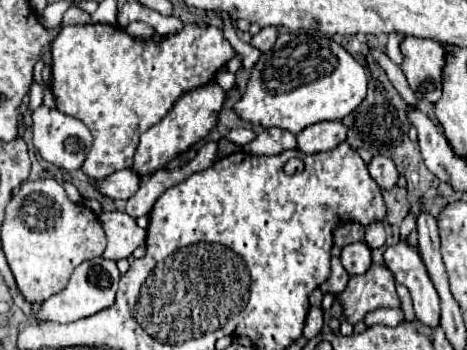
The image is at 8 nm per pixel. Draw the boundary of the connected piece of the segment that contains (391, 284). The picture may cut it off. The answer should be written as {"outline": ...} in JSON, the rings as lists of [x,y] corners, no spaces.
{"outline":[[[374,263],[366,273],[352,275],[342,293],[334,295],[336,301],[344,307],[344,315],[348,323],[364,321],[366,313],[380,307],[400,307],[400,299],[396,295],[394,275],[386,265]]]}

